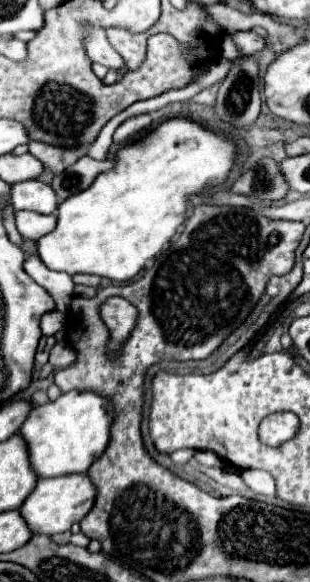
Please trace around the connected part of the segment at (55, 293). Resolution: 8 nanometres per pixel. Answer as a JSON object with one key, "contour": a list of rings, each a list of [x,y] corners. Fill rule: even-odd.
{"contour":[[[28,254],[24,260],[24,270],[42,286],[48,290],[48,294],[56,302],[56,310],[68,312],[72,296],[74,296],[74,282],[70,274],[64,272],[52,272],[48,270],[42,260],[36,254]]]}

